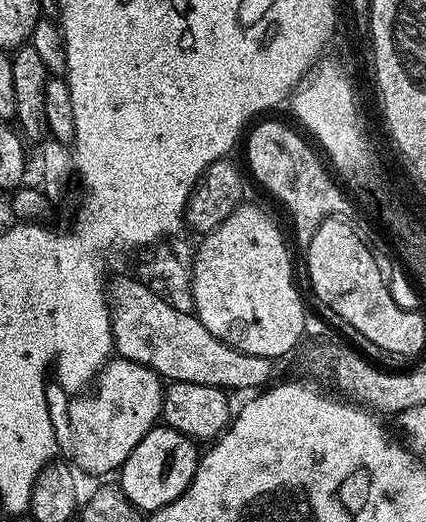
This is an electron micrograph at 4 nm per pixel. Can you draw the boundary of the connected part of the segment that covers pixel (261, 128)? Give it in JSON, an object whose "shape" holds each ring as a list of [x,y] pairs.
{"shape":[[[258,122],[250,127],[246,135],[247,166],[251,169],[252,176],[277,201],[283,202],[284,208],[291,213],[295,238],[300,242],[300,247],[306,248],[313,240],[313,232],[317,232],[326,218],[348,213],[347,198],[343,195],[344,187],[327,175],[328,167],[319,163],[320,155],[311,151],[312,143],[298,129],[290,130],[283,122]]]}

